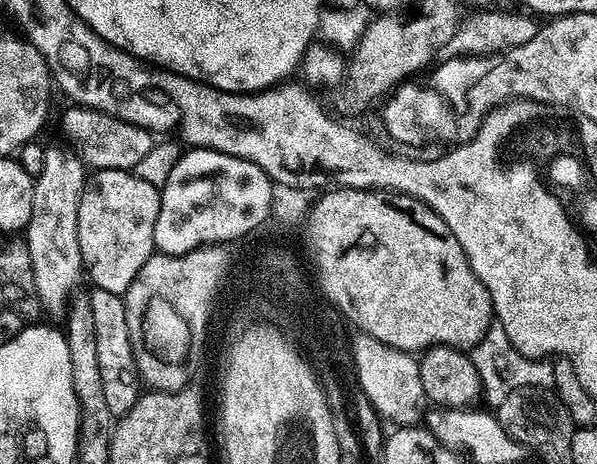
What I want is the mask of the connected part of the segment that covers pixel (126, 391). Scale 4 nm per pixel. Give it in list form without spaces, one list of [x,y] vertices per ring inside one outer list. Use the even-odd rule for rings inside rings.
[[[89,289],[86,297],[90,304],[90,313],[94,316],[94,336],[98,351],[98,369],[102,376],[102,389],[106,395],[106,404],[113,416],[125,414],[136,403],[142,393],[140,374],[136,371],[136,361],[126,328],[126,308],[121,295],[105,290]]]

